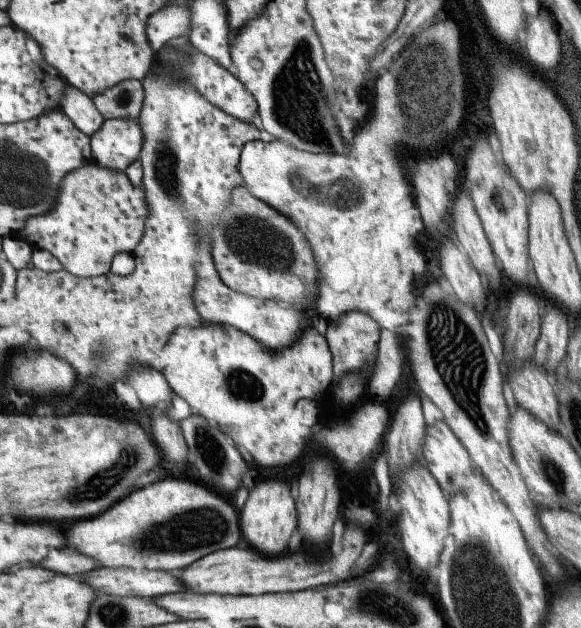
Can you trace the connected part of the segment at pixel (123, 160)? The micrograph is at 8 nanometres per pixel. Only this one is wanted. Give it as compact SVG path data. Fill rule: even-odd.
M107 120L93 135L95 163L108 168L126 171L141 157L145 137L138 120Z

